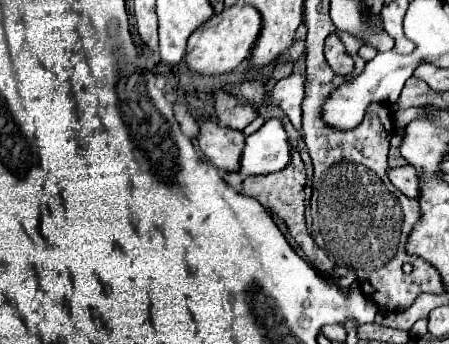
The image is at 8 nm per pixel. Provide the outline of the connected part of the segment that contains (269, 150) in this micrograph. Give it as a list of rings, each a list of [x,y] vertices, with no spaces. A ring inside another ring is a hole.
[[[270,118],[258,132],[246,138],[240,160],[240,174],[270,174],[282,170],[290,160],[288,136],[280,118]]]

